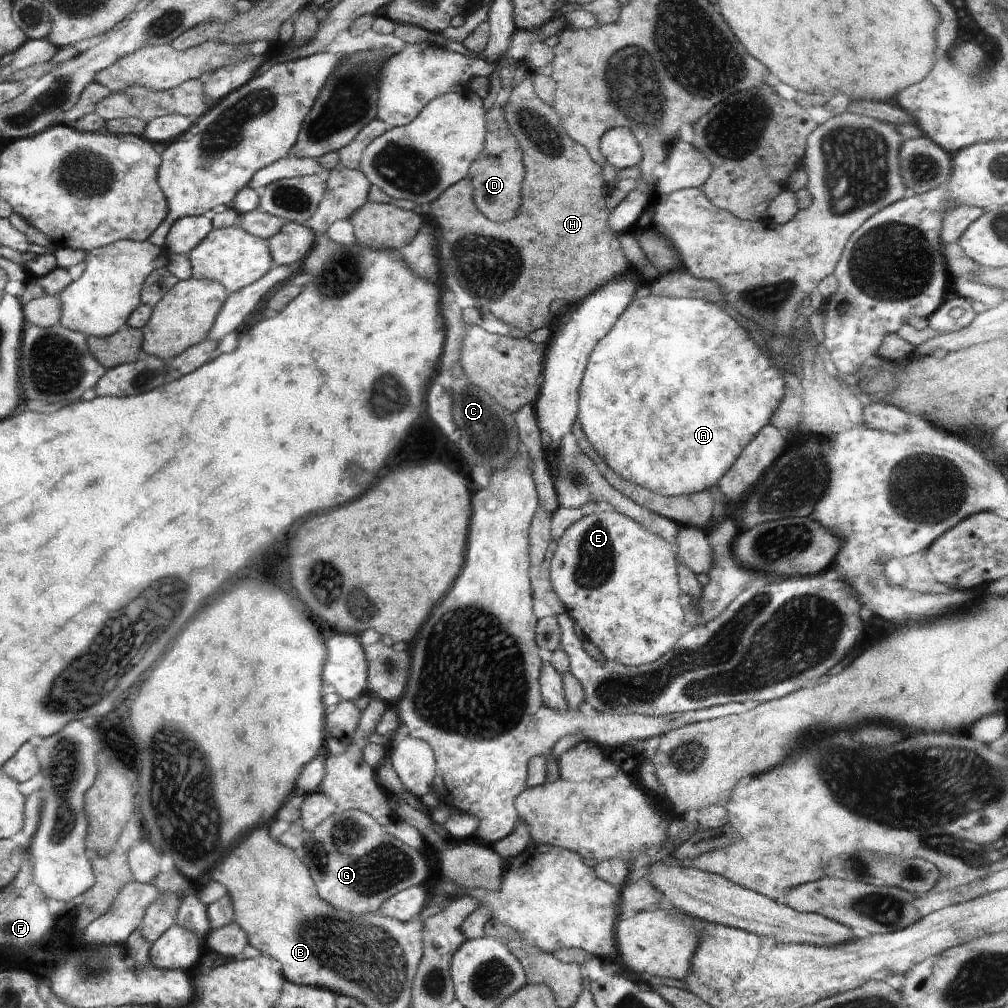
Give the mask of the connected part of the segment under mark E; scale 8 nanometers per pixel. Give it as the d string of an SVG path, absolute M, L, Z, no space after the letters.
M613 509L584 515L557 540L549 569L552 588L584 632L583 638L588 638L606 660L638 668L656 662L676 646L685 629L674 550L661 536Z

